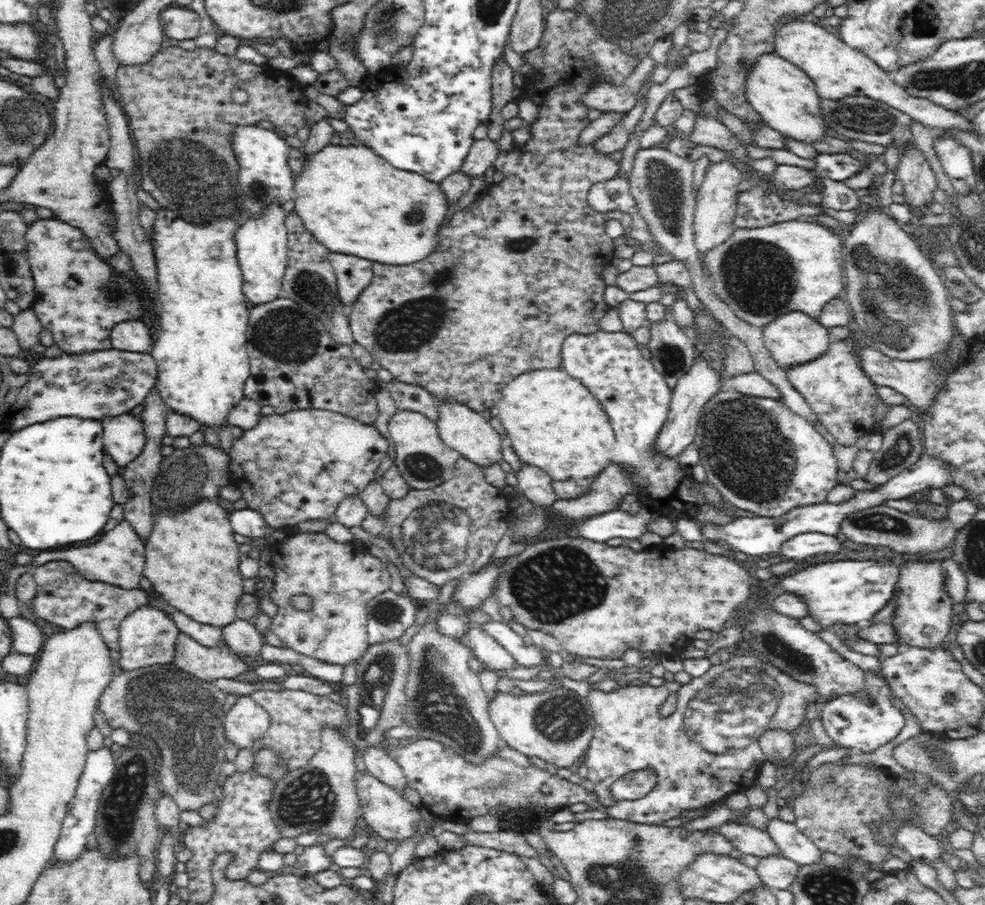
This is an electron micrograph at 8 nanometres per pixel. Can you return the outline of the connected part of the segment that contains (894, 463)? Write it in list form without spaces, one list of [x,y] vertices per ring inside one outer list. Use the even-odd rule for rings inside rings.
[[[917,418],[890,426],[882,432],[881,449],[874,453],[865,480],[884,484],[918,462],[923,454],[923,434]]]

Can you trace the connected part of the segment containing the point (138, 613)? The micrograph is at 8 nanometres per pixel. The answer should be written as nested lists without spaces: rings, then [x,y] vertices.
[[[144,605],[131,612],[121,622],[118,628],[118,649],[116,653],[122,669],[133,670],[154,664],[173,663],[175,642],[181,632],[163,609]]]

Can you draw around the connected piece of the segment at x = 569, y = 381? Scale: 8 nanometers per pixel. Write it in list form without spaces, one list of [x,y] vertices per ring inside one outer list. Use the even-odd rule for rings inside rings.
[[[563,368],[531,370],[514,377],[504,389],[498,404],[498,416],[507,432],[506,442],[512,445],[520,460],[538,466],[554,481],[575,478],[580,481],[596,477],[613,457],[615,432],[600,401]]]

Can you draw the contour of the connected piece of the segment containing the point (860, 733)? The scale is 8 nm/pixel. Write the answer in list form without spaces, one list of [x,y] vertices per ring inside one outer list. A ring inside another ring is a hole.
[[[867,672],[866,686],[856,695],[834,697],[820,706],[820,718],[828,736],[839,746],[858,748],[864,752],[872,752],[882,744],[894,740],[904,728],[904,716],[892,706],[888,680],[878,677],[874,672]]]

